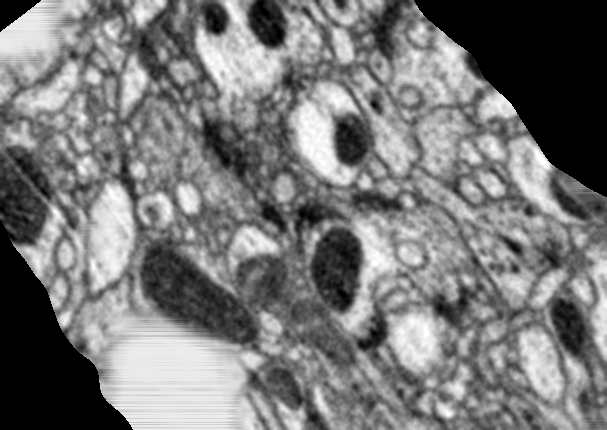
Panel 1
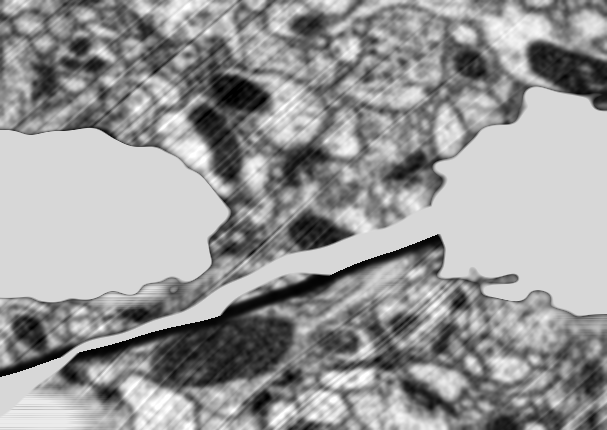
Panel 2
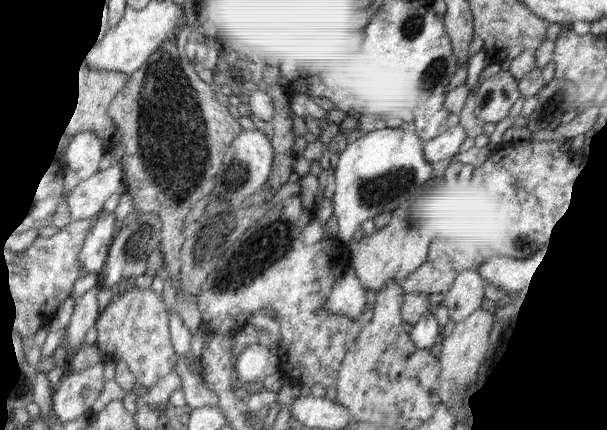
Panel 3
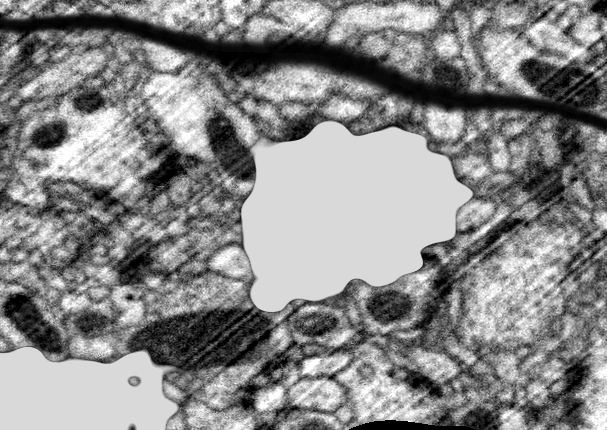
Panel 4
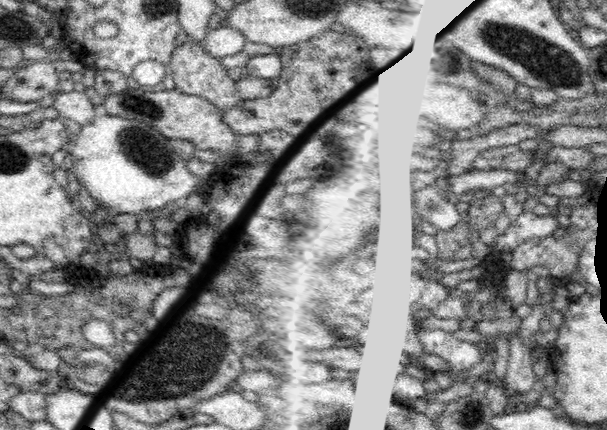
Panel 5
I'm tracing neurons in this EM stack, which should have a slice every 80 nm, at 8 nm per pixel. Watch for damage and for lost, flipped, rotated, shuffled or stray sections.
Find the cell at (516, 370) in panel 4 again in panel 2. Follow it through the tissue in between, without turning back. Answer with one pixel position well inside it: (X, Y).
(501, 366)

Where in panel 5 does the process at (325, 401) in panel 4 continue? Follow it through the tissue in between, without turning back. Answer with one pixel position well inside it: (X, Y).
(231, 411)

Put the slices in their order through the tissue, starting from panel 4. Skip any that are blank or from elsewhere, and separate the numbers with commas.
4, 2, 3, 5, 1

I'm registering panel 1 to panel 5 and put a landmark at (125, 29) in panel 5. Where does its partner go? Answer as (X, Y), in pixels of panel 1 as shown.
(431, 49)

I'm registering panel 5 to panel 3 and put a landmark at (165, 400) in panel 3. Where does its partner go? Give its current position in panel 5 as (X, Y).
(431, 265)

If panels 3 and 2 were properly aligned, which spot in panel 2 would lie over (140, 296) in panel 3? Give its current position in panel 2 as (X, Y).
(389, 318)

